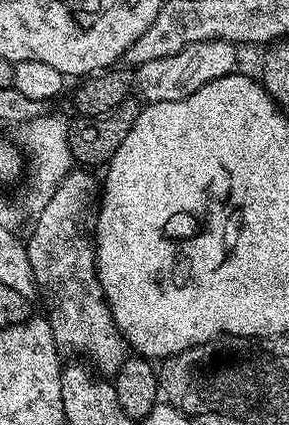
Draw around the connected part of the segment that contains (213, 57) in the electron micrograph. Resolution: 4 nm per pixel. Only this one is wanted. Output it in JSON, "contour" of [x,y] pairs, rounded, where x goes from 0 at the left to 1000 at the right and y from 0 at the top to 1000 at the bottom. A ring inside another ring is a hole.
{"contour":[[[709,94],[682,104],[647,106],[612,125],[547,141],[509,144],[467,167],[467,205],[484,231],[505,245],[564,238],[633,238],[633,228],[661,228],[675,209],[702,209],[730,191],[775,176],[810,174],[820,148],[824,113],[785,94]]]}

